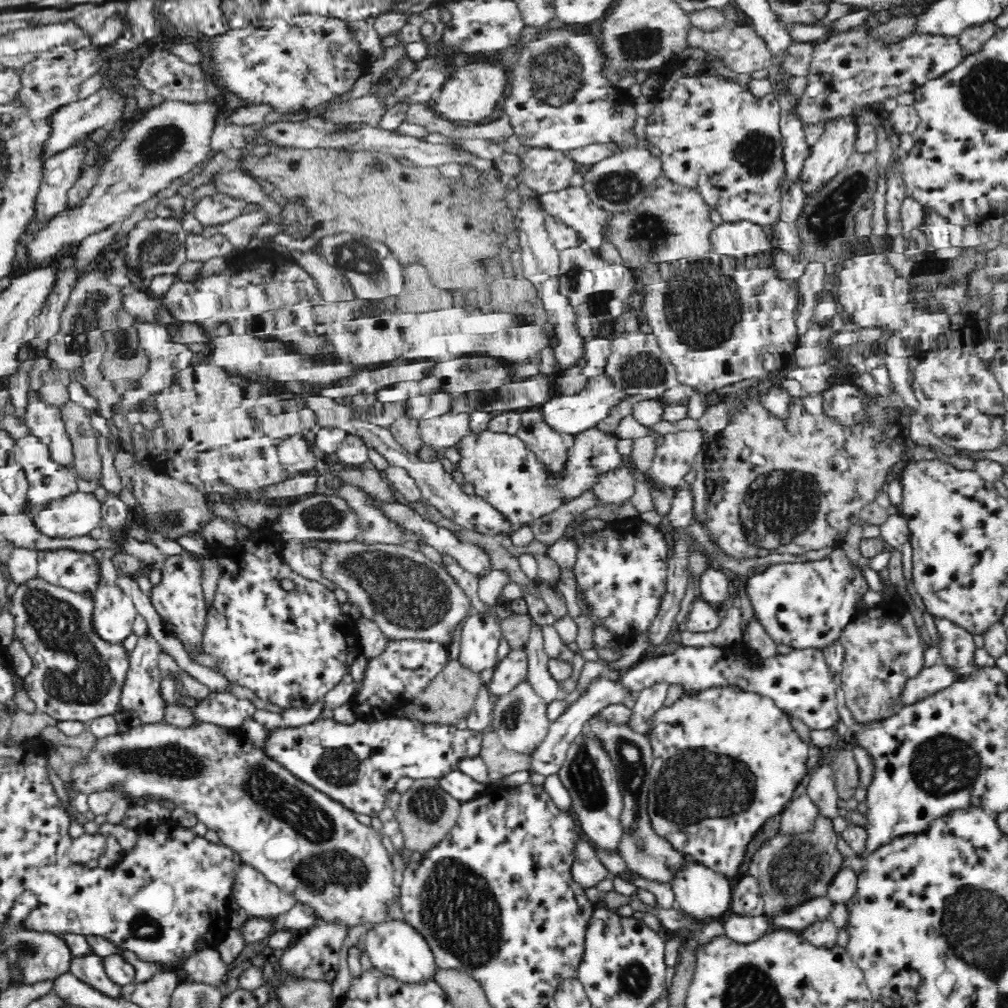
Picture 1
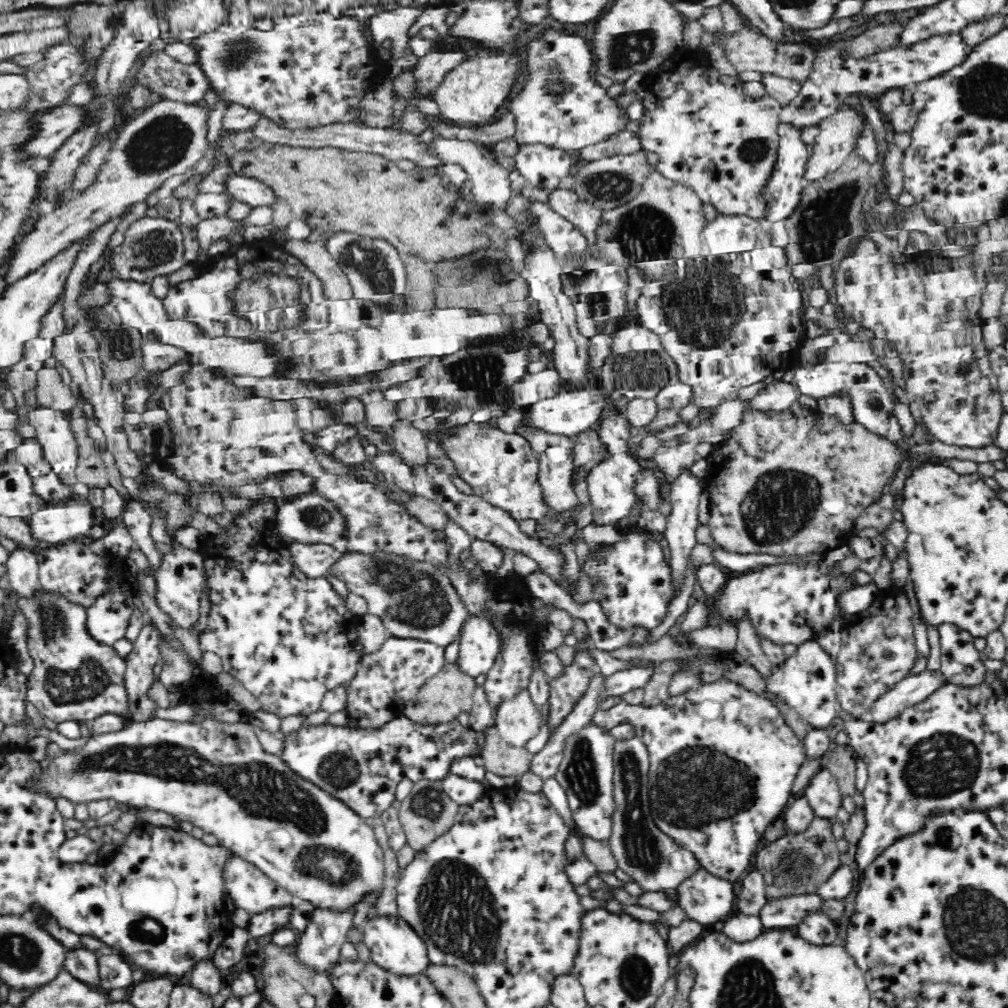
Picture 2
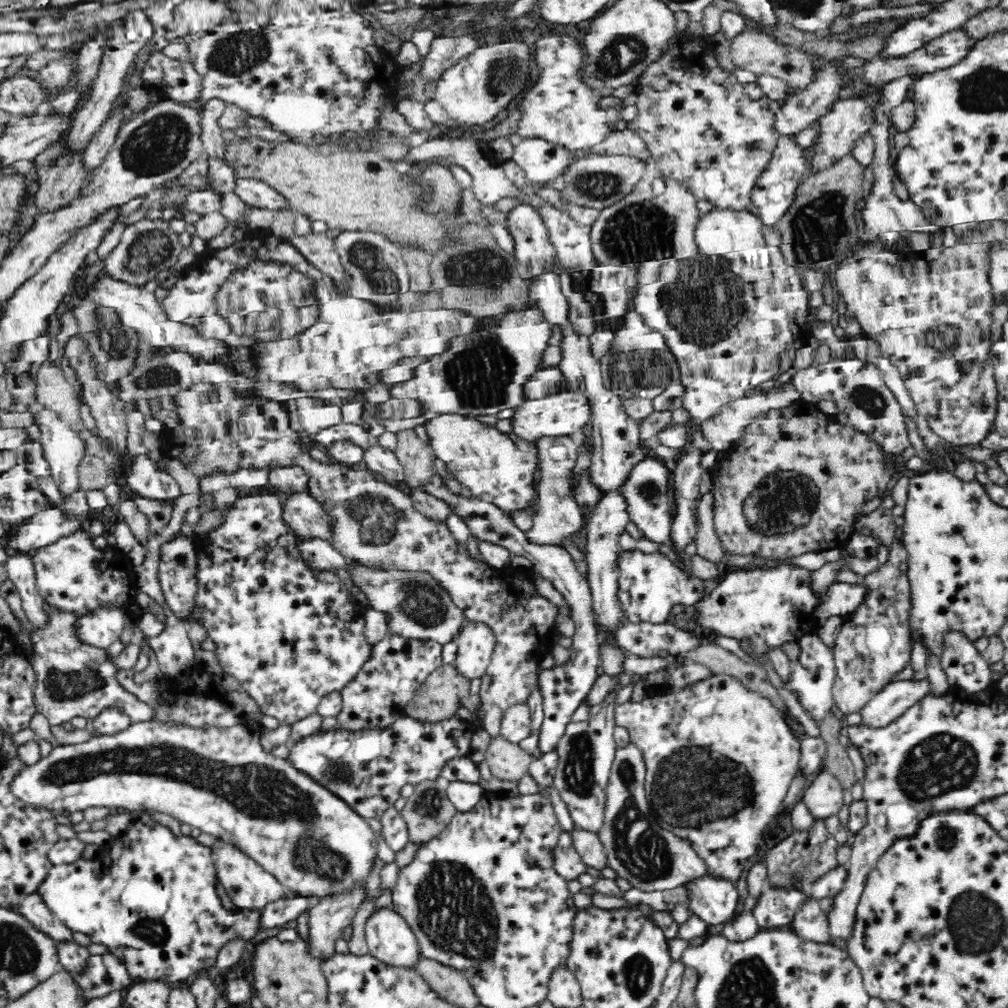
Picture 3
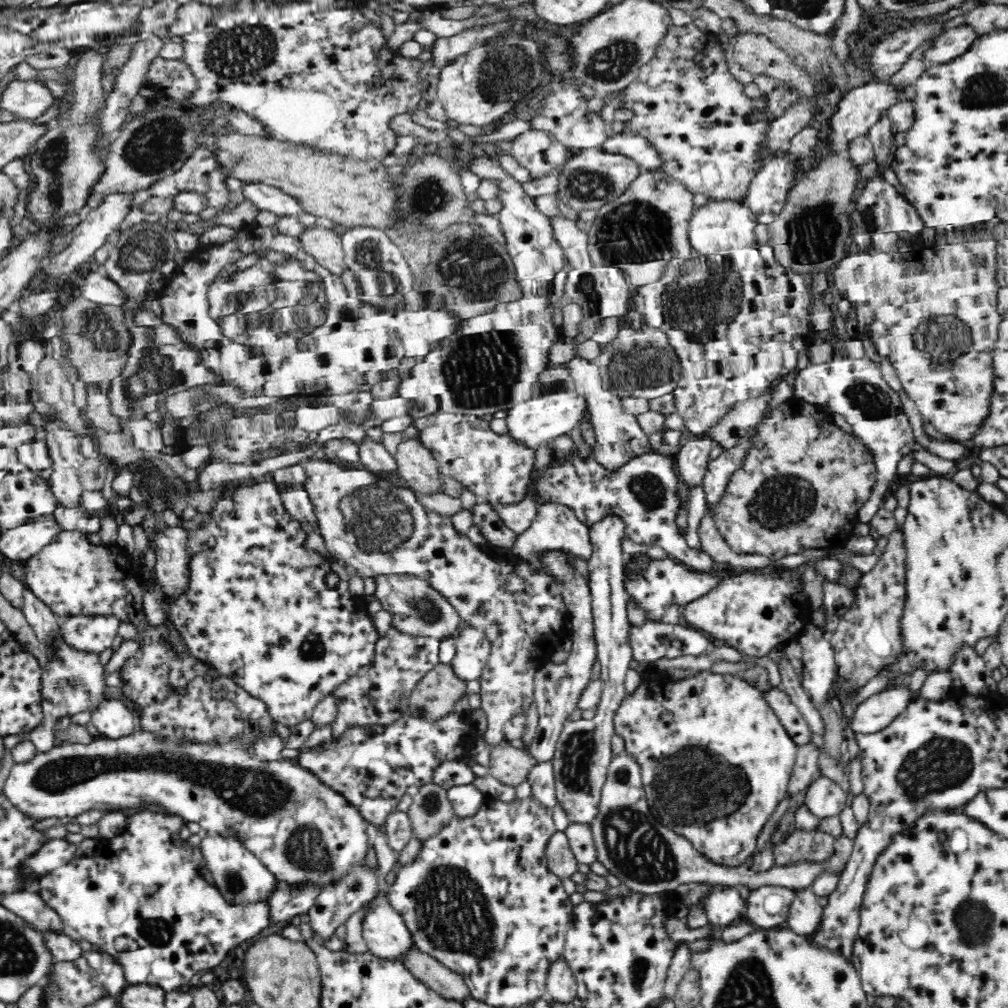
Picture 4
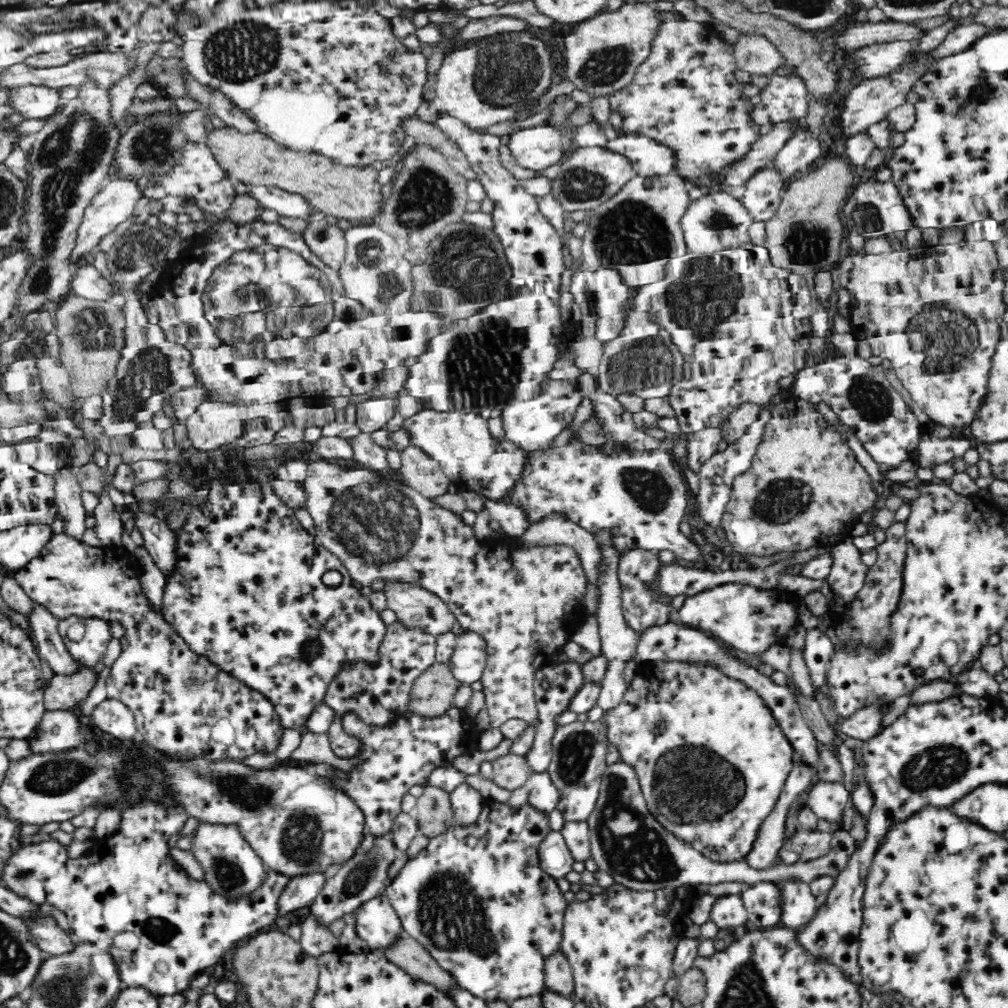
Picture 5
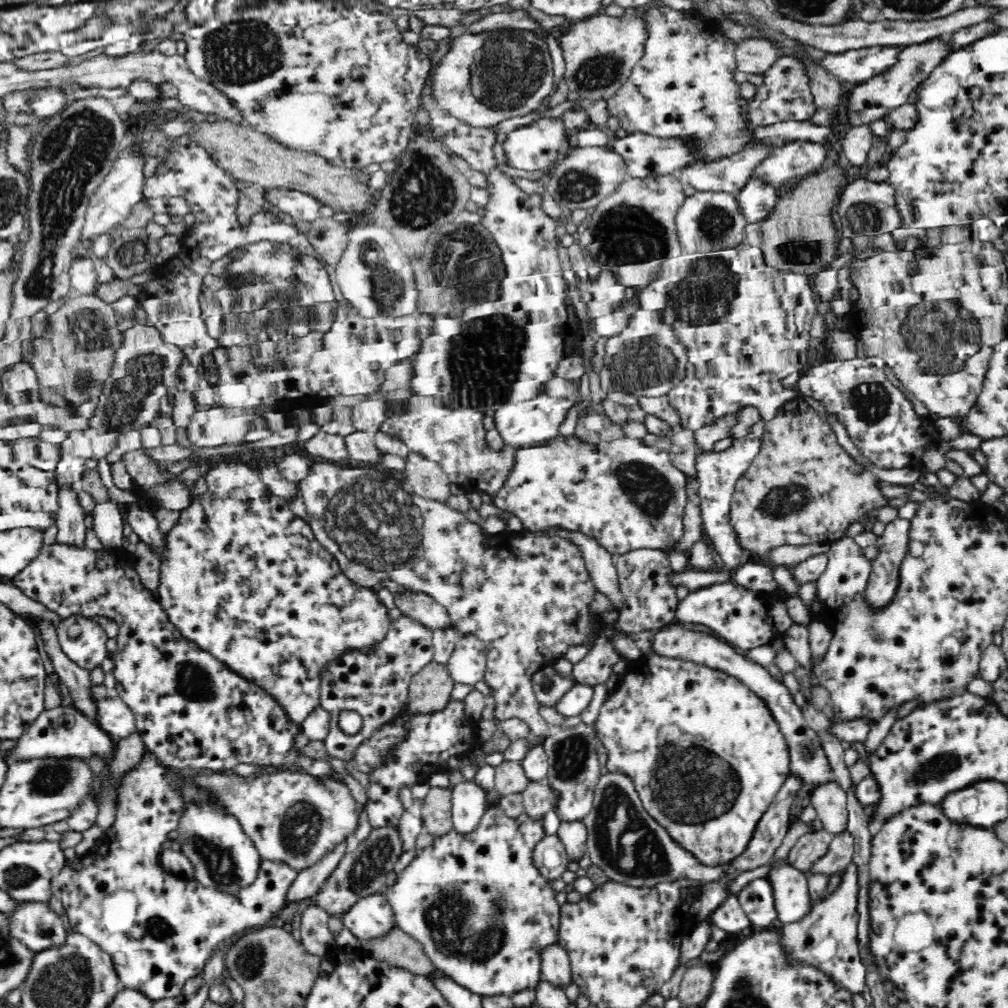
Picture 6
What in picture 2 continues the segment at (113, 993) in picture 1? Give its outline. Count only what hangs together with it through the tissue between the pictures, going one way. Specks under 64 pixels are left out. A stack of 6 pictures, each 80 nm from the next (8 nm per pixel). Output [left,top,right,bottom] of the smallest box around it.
[64,949,102,987]

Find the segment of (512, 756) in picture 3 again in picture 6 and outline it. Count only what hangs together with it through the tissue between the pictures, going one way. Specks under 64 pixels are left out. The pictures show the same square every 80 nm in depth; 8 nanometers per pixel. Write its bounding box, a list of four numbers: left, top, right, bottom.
[494,759,530,796]

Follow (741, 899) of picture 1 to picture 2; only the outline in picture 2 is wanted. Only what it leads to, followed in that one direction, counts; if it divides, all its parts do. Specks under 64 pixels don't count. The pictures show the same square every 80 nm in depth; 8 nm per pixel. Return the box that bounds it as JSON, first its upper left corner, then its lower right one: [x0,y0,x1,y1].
[735,869,767,917]

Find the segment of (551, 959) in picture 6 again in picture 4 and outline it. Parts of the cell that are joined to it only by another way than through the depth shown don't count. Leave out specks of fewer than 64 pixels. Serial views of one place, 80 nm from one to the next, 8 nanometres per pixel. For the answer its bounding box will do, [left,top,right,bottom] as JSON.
[545,960,577,1004]

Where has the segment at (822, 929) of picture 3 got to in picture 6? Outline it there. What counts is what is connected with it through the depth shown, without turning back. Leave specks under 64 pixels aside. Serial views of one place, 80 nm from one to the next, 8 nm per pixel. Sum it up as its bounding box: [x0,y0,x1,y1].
[766,863,814,924]

